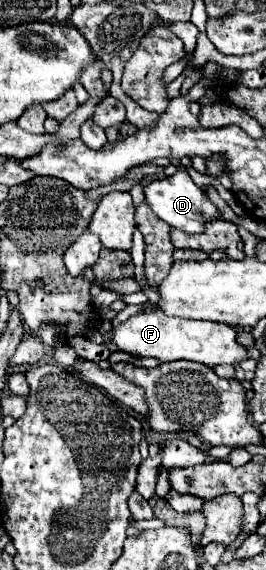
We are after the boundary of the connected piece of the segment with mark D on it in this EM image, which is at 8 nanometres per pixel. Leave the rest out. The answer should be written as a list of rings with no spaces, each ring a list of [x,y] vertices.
[[[179,170],[169,178],[159,178],[159,180],[151,180],[145,186],[145,202],[149,204],[149,208],[161,218],[165,220],[169,226],[179,228],[183,232],[189,234],[201,234],[201,230],[205,230],[207,222],[219,220],[223,214],[221,210],[207,198],[207,194],[203,192],[203,188],[199,188],[187,170]]]

